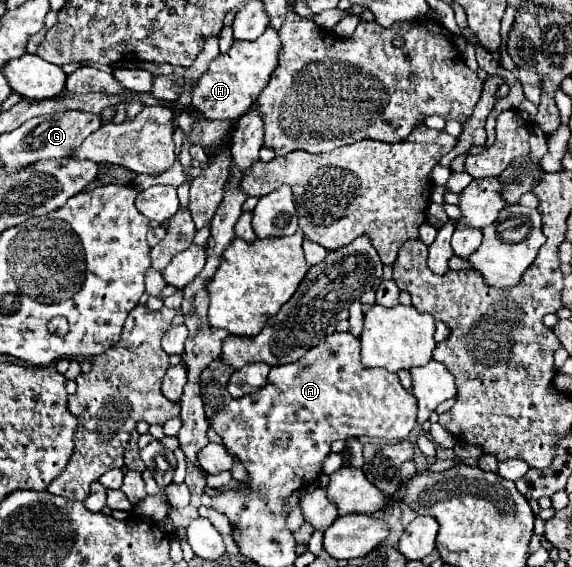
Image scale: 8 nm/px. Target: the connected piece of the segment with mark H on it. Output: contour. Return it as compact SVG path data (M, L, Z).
M266 27L266 31L256 41L234 41L230 51L224 55L218 55L208 71L200 77L196 87L192 87L192 107L200 115L208 119L228 119L236 121L248 107L254 105L260 91L266 87L272 71L278 65L278 53L280 53L280 37L278 29Z

